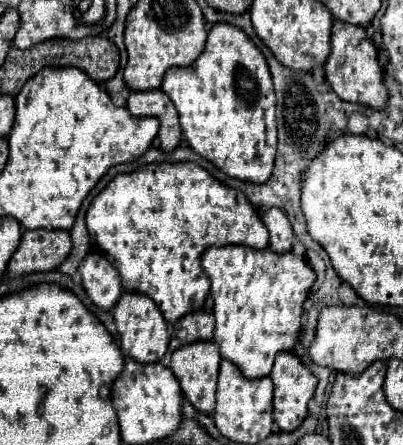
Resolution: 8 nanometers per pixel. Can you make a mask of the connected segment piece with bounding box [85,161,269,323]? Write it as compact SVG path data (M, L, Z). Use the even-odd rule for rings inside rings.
M189 161L147 165L143 171L117 175L89 205L85 223L93 243L119 271L123 289L147 293L171 323L199 311L209 293L201 269L203 249L215 241L255 249L269 243L269 231L247 197Z

